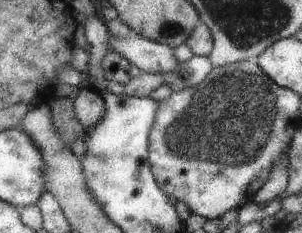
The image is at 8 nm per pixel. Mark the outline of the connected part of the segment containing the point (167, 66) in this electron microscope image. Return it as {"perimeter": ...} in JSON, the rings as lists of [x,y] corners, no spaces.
{"perimeter":[[[107,30],[109,34],[109,45],[111,50],[118,51],[123,54],[133,65],[141,68],[142,72],[150,74],[168,74],[174,72],[178,65],[181,63],[175,57],[175,48],[169,47],[167,44],[162,44],[136,34],[134,37],[128,37],[125,39],[115,39],[113,35]]]}

